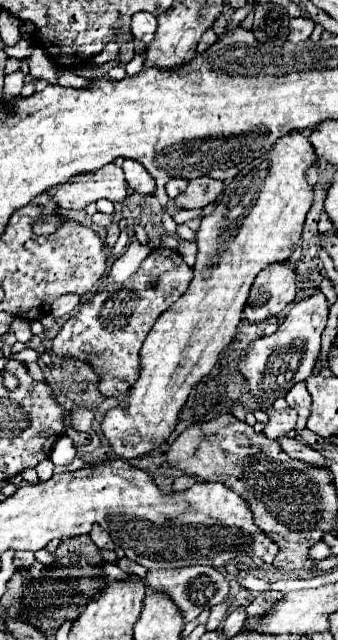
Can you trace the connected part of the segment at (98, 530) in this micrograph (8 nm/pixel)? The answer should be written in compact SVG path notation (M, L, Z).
M97 523L93 525L89 537L93 539L93 543L95 543L99 549L113 549L113 547L115 547L113 541L111 541L111 537L109 537L109 533L107 533L101 525L97 525Z

